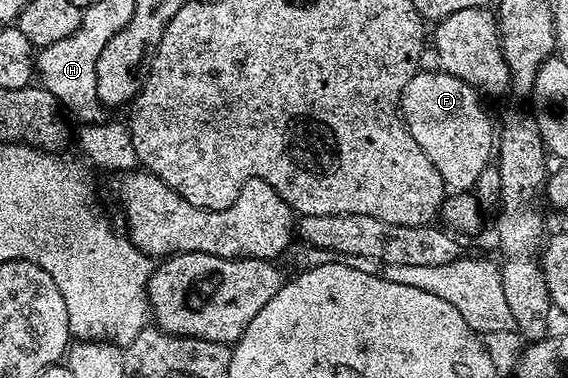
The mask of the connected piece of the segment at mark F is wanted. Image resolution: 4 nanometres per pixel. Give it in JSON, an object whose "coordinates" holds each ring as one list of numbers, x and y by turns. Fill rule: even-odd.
{"coordinates":[[438,70,420,71,402,90,400,114,410,135,441,173,444,186,457,193,472,190,493,159,497,135,483,102,478,88]]}

